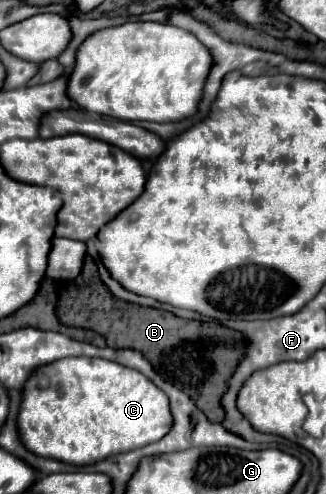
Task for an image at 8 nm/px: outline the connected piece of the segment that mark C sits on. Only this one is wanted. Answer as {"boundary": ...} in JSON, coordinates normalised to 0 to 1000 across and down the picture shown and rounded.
{"boundary":[[[212,723],[113,747],[77,779],[71,820],[58,836],[58,877],[71,901],[126,925],[163,925],[212,941],[285,941],[334,921],[365,921],[414,905],[445,905],[500,889],[531,860],[518,804],[445,767],[420,747],[359,739],[328,727]]]}

